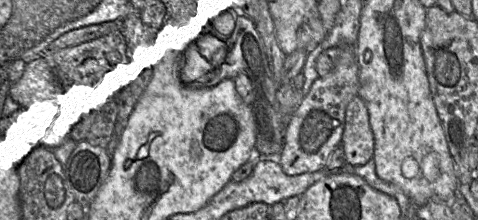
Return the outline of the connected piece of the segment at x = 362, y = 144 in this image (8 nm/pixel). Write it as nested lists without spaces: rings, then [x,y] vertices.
[[[358,94],[346,107],[341,144],[348,164],[364,165],[373,158],[374,135],[369,122],[368,109]]]

